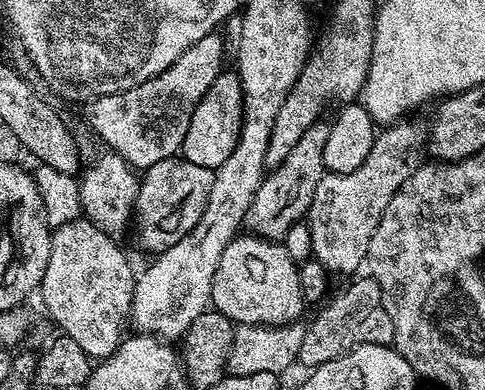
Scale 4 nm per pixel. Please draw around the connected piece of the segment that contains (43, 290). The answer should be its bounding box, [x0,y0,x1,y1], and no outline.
[39,217,135,360]

